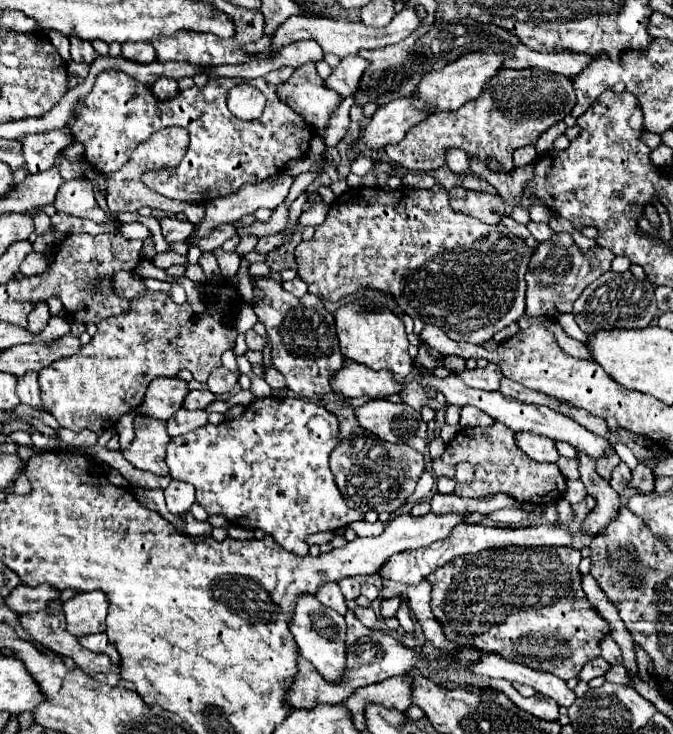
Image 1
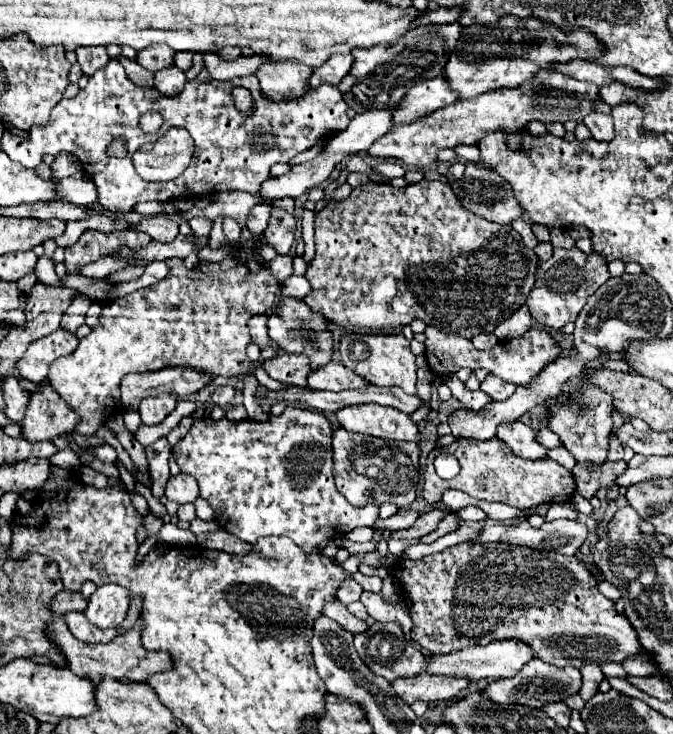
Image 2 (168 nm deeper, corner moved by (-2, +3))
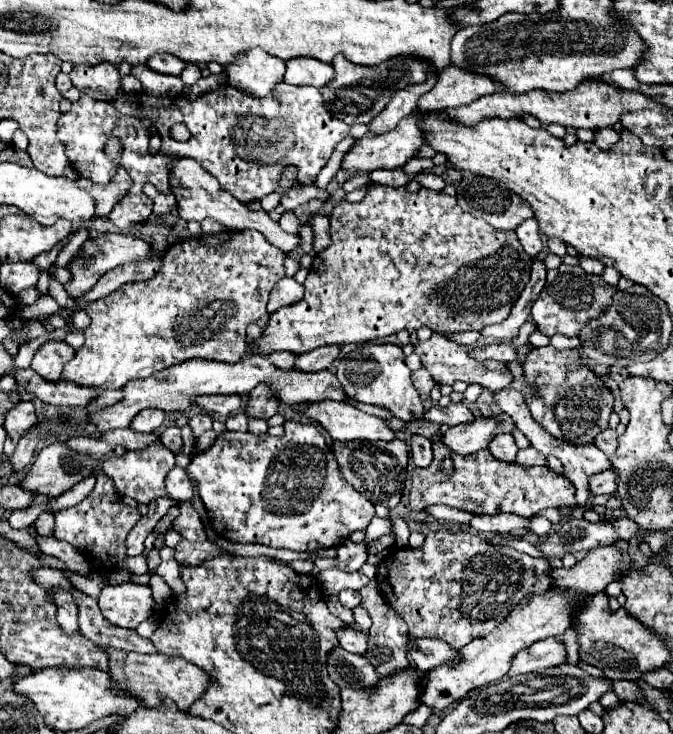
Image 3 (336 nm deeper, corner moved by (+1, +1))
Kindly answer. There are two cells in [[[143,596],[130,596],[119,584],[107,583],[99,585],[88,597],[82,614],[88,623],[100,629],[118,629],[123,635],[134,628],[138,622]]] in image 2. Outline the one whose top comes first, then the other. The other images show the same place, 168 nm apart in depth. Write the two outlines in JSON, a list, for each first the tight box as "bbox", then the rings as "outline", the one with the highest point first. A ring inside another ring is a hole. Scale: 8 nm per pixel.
[{"bbox":[82,583,132,629],"outline":[[[107,583],[99,585],[88,597],[82,614],[88,623],[100,629],[112,629],[124,621],[132,596],[119,584]]]},{"bbox":[118,596,143,635],"outline":[[[133,596],[131,599],[131,603],[129,604],[128,613],[123,619],[124,621],[118,627],[118,635],[123,635],[127,633],[129,630],[134,628],[136,622],[138,622],[139,614],[141,612],[141,608],[143,607],[143,596]]]}]

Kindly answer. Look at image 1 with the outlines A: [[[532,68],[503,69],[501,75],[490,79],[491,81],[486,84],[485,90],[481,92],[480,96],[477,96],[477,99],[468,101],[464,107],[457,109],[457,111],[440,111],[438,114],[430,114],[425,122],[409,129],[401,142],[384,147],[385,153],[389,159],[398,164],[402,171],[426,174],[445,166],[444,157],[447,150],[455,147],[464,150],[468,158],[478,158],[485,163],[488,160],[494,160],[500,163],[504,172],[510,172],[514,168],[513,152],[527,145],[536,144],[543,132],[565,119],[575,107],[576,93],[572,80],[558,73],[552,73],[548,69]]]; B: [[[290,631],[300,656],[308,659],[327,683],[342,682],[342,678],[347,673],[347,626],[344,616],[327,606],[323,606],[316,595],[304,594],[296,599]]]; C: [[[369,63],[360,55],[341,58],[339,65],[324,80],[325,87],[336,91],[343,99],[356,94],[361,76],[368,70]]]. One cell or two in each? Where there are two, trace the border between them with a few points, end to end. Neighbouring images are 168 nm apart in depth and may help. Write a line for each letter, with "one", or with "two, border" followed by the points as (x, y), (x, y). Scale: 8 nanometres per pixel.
A: one
B: one
C: one

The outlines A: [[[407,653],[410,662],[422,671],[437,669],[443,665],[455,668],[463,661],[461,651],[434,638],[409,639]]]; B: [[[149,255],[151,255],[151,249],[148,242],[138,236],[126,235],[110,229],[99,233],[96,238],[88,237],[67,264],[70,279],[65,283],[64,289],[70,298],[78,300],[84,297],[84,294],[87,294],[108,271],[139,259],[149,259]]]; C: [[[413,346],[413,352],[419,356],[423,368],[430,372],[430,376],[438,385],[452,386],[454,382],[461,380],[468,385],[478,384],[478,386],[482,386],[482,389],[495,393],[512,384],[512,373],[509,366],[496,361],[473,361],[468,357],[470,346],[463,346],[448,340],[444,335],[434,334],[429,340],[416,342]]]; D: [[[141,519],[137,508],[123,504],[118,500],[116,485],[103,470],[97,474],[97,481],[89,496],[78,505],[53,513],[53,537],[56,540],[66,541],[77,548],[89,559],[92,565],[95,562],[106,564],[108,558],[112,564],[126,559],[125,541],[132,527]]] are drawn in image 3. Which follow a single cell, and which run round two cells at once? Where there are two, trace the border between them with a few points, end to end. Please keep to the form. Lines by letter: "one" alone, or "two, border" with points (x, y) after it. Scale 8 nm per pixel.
A: one
B: one
C: one
D: one

